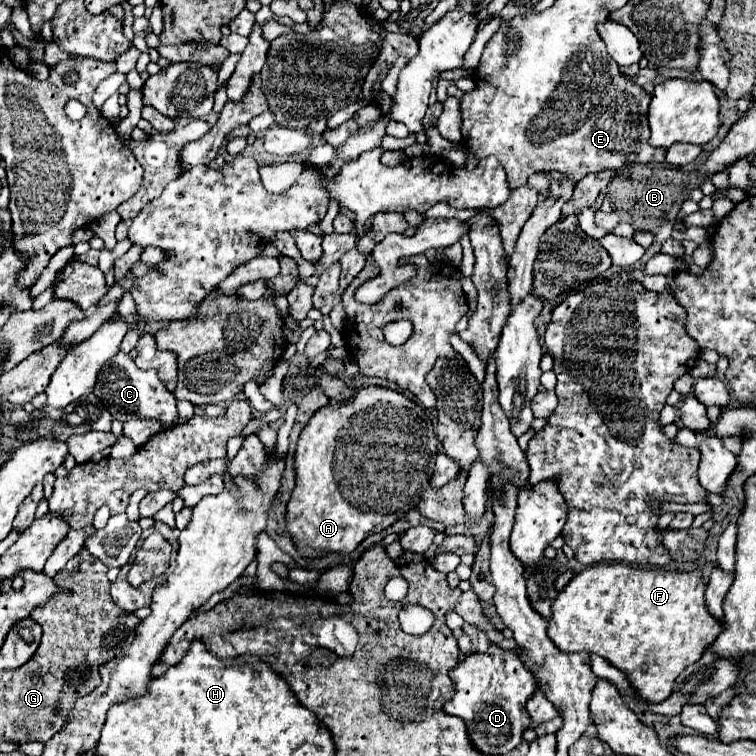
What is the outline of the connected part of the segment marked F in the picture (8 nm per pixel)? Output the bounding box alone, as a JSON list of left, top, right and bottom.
[548,562,724,702]

